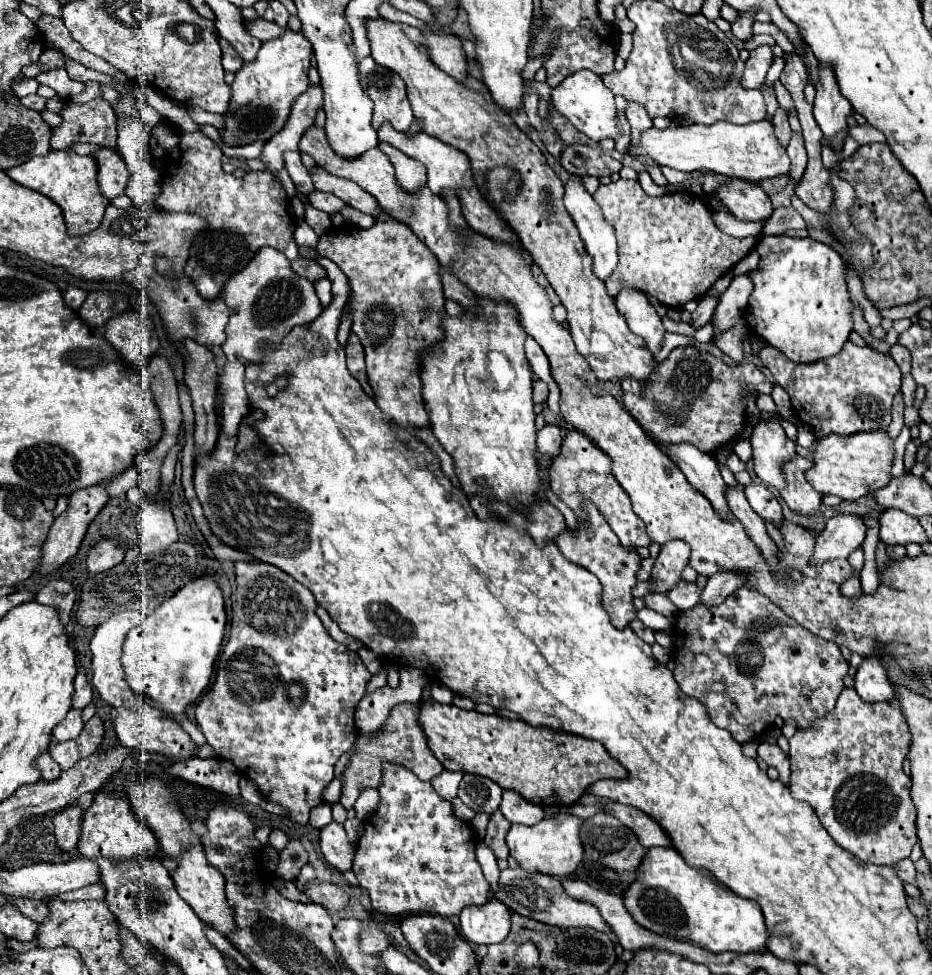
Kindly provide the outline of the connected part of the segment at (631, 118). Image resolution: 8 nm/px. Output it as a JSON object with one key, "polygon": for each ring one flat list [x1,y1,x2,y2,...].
{"polygon":[[630,103,626,109,626,119,632,129,632,143,640,143,640,135,652,127,652,119,638,103]]}

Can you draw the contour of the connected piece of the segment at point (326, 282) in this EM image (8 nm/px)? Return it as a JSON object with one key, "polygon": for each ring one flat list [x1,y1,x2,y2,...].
{"polygon":[[326,277,326,279,316,281,314,287,316,287,316,293,318,293,320,301,322,301,322,307,326,309,332,303,332,281]]}

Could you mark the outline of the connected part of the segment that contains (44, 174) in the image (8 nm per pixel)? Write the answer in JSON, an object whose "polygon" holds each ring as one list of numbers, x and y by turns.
{"polygon":[[50,151,48,155,32,157,22,165,10,167,6,175,12,181,32,191,38,191,48,199,52,199,54,203,58,203,60,209,64,211,68,235,84,235,94,231,104,217,106,205,110,203,98,189,96,161,92,157,82,157,72,151]]}

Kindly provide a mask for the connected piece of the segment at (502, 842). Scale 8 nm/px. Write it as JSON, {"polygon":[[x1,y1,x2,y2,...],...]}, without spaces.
{"polygon":[[494,811,490,815,490,823,486,829,484,843,494,851,498,859,508,857,508,847,506,847,506,833,510,829,510,821,502,815,502,811]]}

